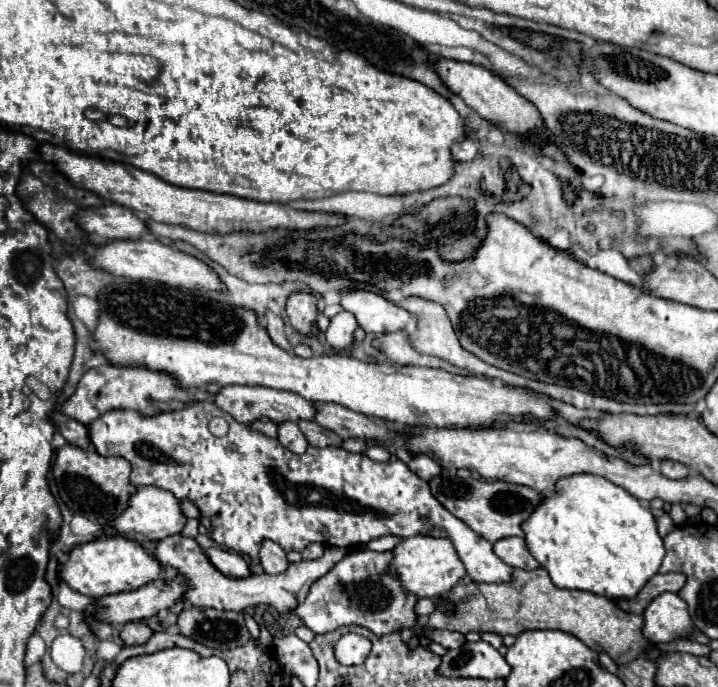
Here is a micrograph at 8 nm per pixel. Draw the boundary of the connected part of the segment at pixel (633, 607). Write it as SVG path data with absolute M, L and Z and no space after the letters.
M669 572L669 574L655 574L645 588L633 598L633 600L617 600L617 604L633 614L643 614L645 608L661 594L661 592L679 592L687 582L687 576L681 572Z

